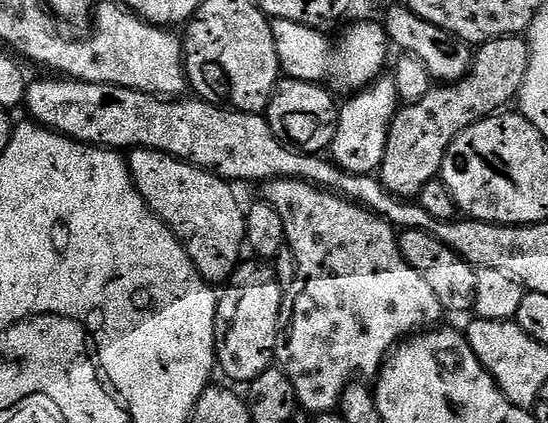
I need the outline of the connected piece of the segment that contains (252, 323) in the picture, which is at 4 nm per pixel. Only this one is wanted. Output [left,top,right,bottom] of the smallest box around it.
[215,262,285,385]

